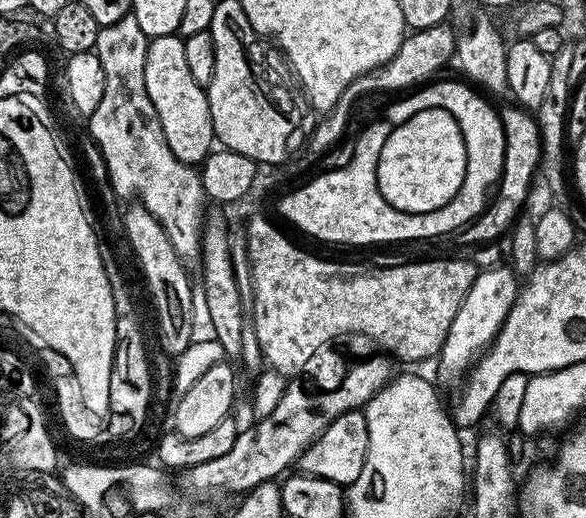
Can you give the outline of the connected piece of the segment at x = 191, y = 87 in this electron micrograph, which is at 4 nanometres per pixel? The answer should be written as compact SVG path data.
M168 34L152 39L147 48L147 68L145 69L147 96L155 104L167 148L179 161L196 167L205 161L215 146L213 121L206 87L198 84L195 76L187 68L187 59L183 52L183 41L177 34Z

